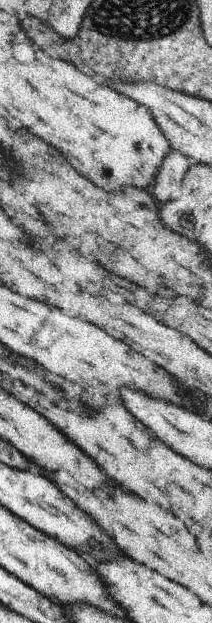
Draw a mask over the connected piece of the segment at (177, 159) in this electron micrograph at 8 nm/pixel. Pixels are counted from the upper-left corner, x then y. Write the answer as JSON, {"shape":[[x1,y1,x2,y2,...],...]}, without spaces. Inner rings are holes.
{"shape":[[171,150,162,161,156,181,149,191,159,205,182,195,182,181,191,161,180,151]]}

